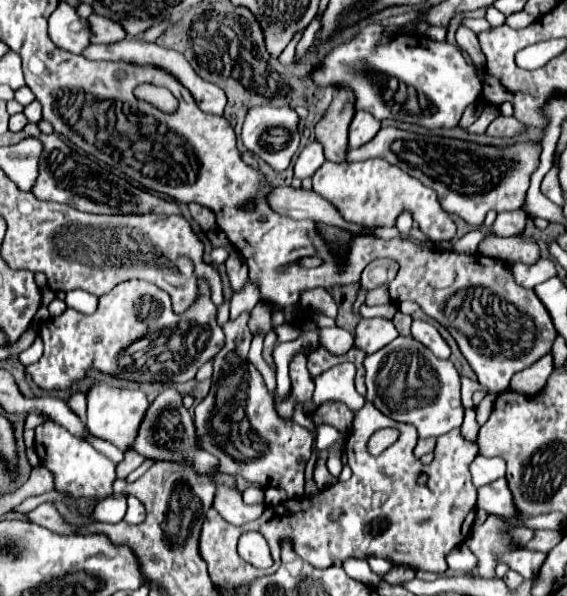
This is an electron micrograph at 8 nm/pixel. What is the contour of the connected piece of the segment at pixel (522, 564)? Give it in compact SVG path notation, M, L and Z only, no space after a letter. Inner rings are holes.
M515 550L502 556L499 563L507 564L511 570L519 572L523 578L533 578L537 574L537 570L541 568L543 560L545 560L543 552Z

